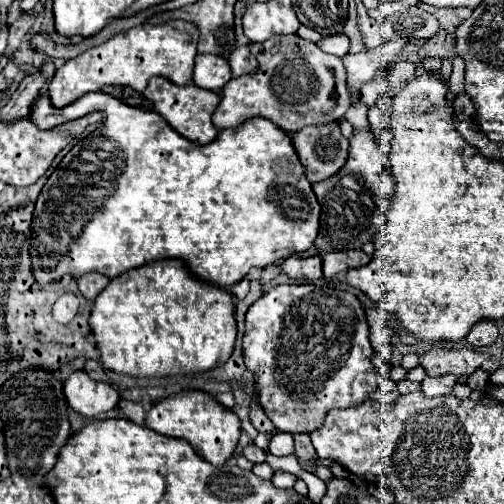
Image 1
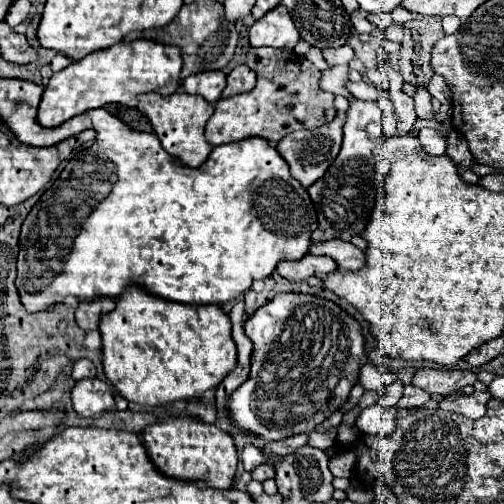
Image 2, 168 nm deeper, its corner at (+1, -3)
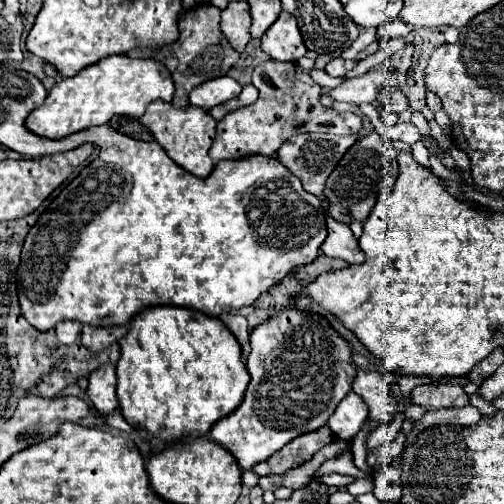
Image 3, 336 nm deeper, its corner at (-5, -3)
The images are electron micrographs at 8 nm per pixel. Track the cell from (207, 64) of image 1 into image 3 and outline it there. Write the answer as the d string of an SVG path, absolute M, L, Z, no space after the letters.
M218 77L214 81L206 81L204 85L198 85L190 93L190 103L202 109L212 109L220 103L226 103L228 99L238 97L242 91L242 85L232 77Z

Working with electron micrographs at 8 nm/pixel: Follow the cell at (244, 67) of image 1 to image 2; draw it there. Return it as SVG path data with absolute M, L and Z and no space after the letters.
M236 65L226 79L226 89L222 93L222 97L232 97L236 93L244 93L254 89L256 85L256 73L248 69L248 65Z

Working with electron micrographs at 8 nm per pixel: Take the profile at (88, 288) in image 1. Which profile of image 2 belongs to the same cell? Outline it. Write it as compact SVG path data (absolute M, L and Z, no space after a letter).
M96 297L90 301L80 301L78 309L76 309L76 321L84 331L98 329L100 315L108 313L112 309L114 309L114 299L110 299L110 297Z

